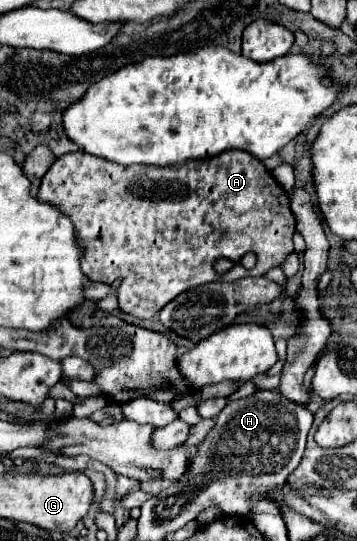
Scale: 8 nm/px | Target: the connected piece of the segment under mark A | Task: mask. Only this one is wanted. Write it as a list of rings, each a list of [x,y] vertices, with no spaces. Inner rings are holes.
[[[80,150],[78,152],[68,152],[68,154],[62,154],[60,158],[56,158],[54,164],[50,166],[48,174],[44,174],[42,186],[40,186],[36,198],[40,202],[46,202],[46,204],[58,208],[62,214],[66,214],[72,220],[74,230],[76,230],[76,242],[78,242],[80,250],[84,252],[84,258],[80,262],[82,272],[90,280],[104,282],[104,284],[112,284],[114,280],[118,280],[120,282],[120,286],[118,286],[118,310],[126,312],[126,314],[132,314],[140,320],[148,320],[148,318],[156,316],[172,298],[176,298],[178,294],[182,294],[182,292],[186,292],[194,286],[200,286],[204,282],[234,282],[234,280],[240,280],[240,278],[246,278],[246,276],[264,276],[270,268],[280,266],[286,260],[286,256],[292,254],[292,250],[294,250],[292,248],[292,234],[296,230],[296,220],[290,212],[290,198],[288,198],[286,190],[278,186],[278,182],[274,180],[270,170],[262,164],[262,160],[252,158],[252,154],[248,154],[244,150],[226,150],[224,154],[218,154],[218,156],[212,156],[212,158],[188,160],[188,162],[176,164],[176,166],[116,166],[114,162],[96,158],[96,156],[80,152]],[[248,252],[256,254],[256,258],[258,258],[258,262],[252,270],[246,270],[244,266],[240,266],[242,256],[248,254]],[[220,256],[228,258],[234,264],[226,274],[216,274],[214,272],[214,260],[220,258]]]

